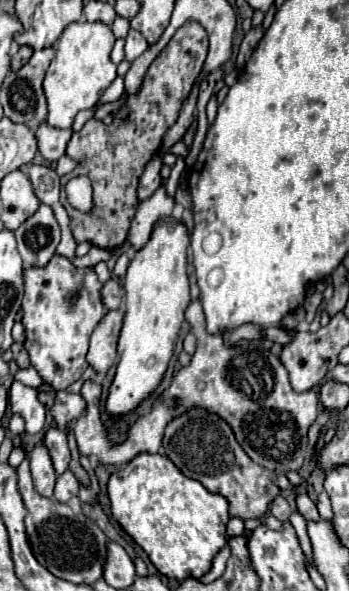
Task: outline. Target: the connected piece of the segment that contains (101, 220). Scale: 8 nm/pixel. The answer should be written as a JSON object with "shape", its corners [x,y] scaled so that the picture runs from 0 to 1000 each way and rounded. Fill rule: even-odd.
{"shape":[[[533,37],[499,58],[493,71],[464,85],[464,91],[430,108],[395,159],[367,162],[361,179],[327,193],[321,213],[304,213],[264,200],[229,223],[206,227],[189,261],[206,271],[218,271],[218,284],[201,294],[178,298],[172,338],[201,365],[201,389],[218,409],[258,409],[264,416],[298,423],[327,423],[355,413],[355,406],[367,403],[372,376],[395,349],[390,335],[395,301],[413,291],[418,277],[436,271],[436,264],[453,261],[470,227],[510,203],[510,190],[579,118],[590,91],[596,91],[590,51],[567,37]],[[229,294],[246,294],[264,305],[269,349],[258,362],[206,352],[183,325],[195,305]]]}

